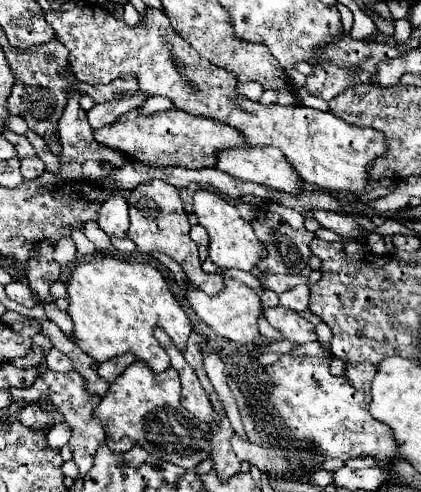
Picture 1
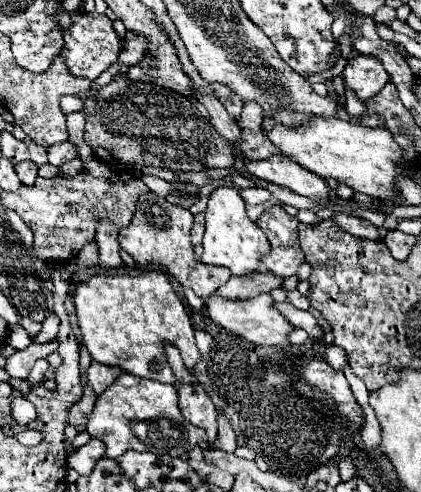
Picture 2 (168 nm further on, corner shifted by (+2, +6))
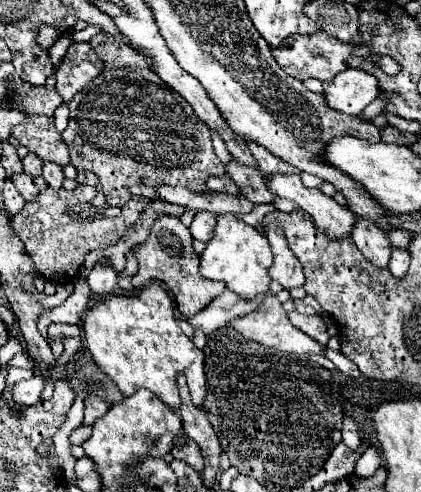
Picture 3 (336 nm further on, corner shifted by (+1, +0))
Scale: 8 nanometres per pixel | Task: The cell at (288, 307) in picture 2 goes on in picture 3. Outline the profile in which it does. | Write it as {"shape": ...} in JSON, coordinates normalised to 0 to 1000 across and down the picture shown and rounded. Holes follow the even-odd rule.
{"shape":[[[691,632],[686,636],[686,652],[715,669],[720,677],[729,677],[734,685],[743,685],[748,693],[758,693],[762,701],[777,701],[781,693],[781,681],[777,681],[777,665],[767,657],[767,648],[758,640],[743,640],[743,644],[724,644],[724,640],[710,640],[705,632]]]}

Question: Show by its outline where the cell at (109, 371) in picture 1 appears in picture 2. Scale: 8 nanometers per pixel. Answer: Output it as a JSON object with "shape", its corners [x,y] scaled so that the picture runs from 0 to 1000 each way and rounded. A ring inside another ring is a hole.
{"shape":[[[228,734],[214,738],[204,758],[209,758],[209,778],[214,778],[223,803],[242,803],[280,770],[280,762],[290,762],[290,754],[280,746],[257,746],[257,742],[242,742]]]}

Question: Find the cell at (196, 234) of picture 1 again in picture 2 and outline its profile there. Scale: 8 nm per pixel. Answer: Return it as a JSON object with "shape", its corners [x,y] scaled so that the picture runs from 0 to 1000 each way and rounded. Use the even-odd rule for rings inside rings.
{"shape":[[[470,433],[461,441],[461,461],[456,461],[456,494],[480,494],[485,482],[485,433]]]}

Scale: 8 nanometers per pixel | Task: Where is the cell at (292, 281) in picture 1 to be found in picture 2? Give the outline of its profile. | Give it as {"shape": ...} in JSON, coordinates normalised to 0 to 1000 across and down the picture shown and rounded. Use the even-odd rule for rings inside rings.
{"shape":[[[599,555],[584,563],[546,563],[508,600],[527,608],[599,608],[656,583],[670,583],[670,567],[651,555]]]}

